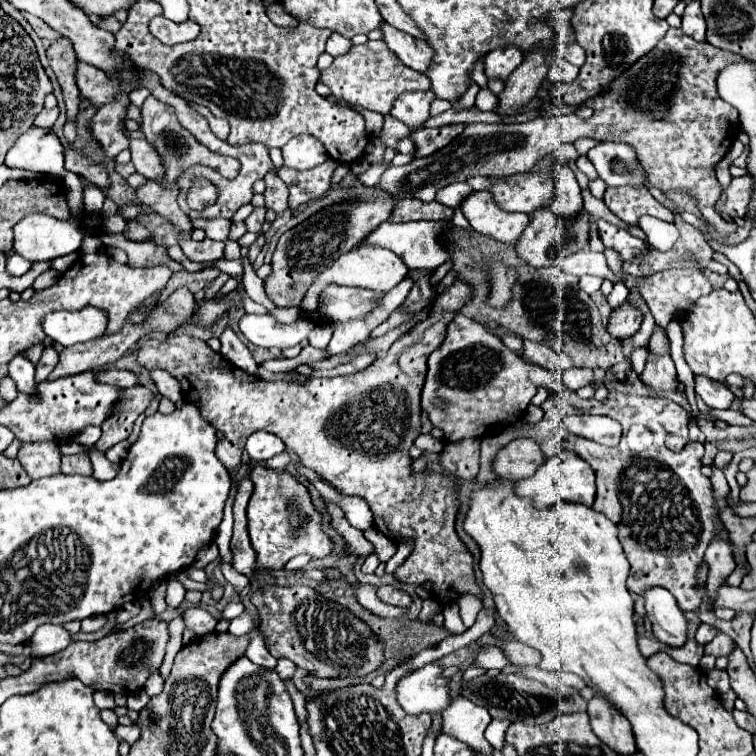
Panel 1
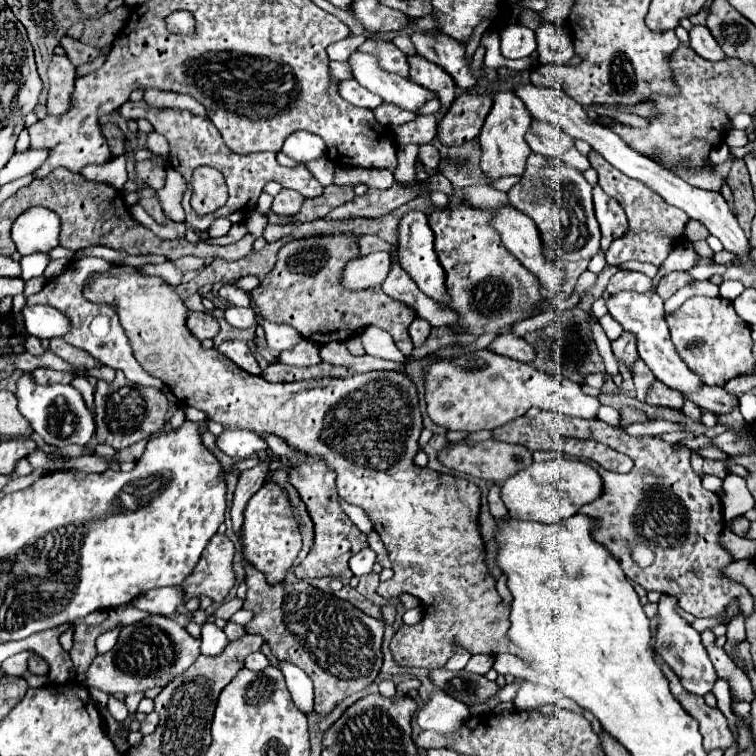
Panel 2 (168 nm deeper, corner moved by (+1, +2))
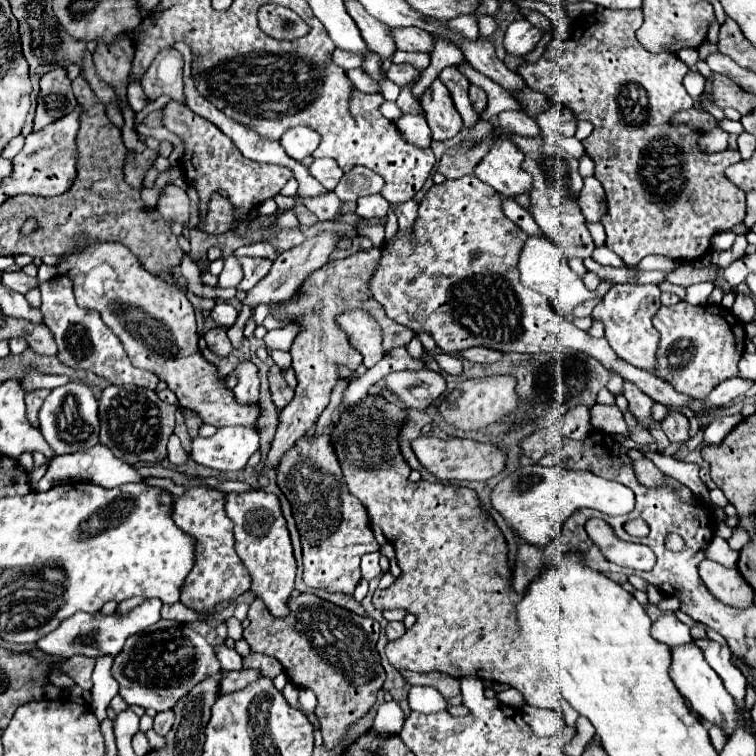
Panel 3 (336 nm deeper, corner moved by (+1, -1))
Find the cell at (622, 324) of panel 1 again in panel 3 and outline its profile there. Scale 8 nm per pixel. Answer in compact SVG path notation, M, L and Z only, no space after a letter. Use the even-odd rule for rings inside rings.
M625 381L625 393L623 395L625 395L625 399L629 403L629 411L633 413L637 423L649 431L653 425L653 417L651 417L653 399L647 399L647 395L643 395L643 391L639 391L633 383L627 383L627 381Z

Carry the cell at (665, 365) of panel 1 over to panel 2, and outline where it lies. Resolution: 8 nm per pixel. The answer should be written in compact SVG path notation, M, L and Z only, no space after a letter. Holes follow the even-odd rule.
M655 380L655 384L649 388L645 400L653 406L669 406L669 408L679 408L679 410L683 406L681 392L665 386L661 380Z

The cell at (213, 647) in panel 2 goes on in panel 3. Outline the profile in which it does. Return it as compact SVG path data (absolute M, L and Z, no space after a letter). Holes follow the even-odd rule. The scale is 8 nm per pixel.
M219 647L217 655L219 655L223 671L241 671L243 669L243 659L241 659L241 655L235 649Z

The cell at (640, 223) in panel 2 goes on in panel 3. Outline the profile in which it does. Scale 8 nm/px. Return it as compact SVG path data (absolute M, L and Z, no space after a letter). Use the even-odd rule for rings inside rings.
M635 9L635 11L601 11L601 13L591 13L591 15L583 15L583 17L577 17L575 23L573 23L573 33L569 39L565 41L557 41L553 39L543 55L539 57L537 63L523 63L517 67L517 75L535 91L541 91L543 95L547 95L551 101L571 109L575 113L575 117L579 121L589 121L593 123L595 131L583 141L583 147L585 151L591 155L591 159L595 161L595 177L599 179L599 183L603 185L605 189L605 195L607 195L607 213L605 217L601 217L601 225L605 227L605 233L607 233L607 241L605 245L615 251L615 255L621 257L621 261L625 265L637 265L643 257L647 255L665 255L673 261L697 261L699 257L705 257L707 251L709 251L709 245L711 245L711 237L715 233L721 233L721 231L727 231L727 229L733 229L735 225L743 223L743 217L745 217L745 193L731 187L731 183L727 183L727 179L723 179L723 171L741 161L741 155L737 149L725 149L725 151L719 151L719 153L705 153L699 149L699 137L701 137L701 131L695 131L695 129L689 129L685 125L675 125L675 113L679 111L685 111L685 109L691 109L693 107L693 99L691 95L685 91L683 87L683 77L687 73L687 65L679 59L679 57L673 57L671 53L659 53L659 55L651 55L647 49L641 47L641 43L635 39L635 31L641 27L641 19L643 19L643 13L641 9Z

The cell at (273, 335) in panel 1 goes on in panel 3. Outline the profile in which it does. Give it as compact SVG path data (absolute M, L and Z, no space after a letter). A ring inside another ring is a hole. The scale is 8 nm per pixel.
M217 301L215 307L211 309L211 319L221 327L231 327L235 323L235 319L237 319L237 311L235 311L233 305Z

